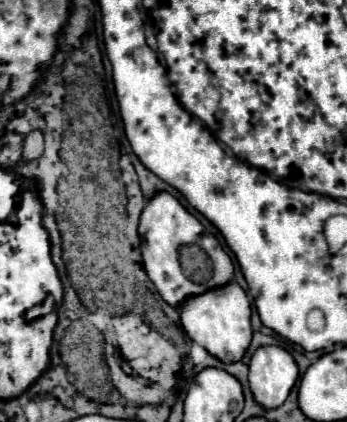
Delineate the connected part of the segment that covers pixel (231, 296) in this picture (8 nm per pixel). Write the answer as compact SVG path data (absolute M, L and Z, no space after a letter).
M232 280L224 286L212 288L198 296L188 296L178 306L182 326L192 342L204 346L212 356L222 360L224 364L238 362L252 340L252 328L250 328L250 300L246 292Z

